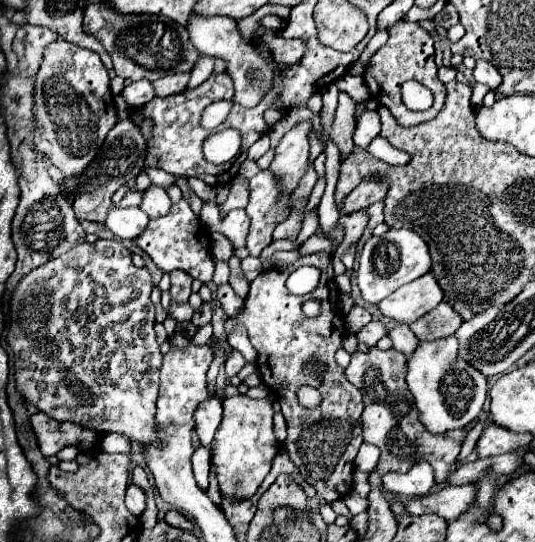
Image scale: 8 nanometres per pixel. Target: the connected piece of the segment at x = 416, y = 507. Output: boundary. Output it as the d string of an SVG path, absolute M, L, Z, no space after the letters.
M475 484L447 486L439 492L415 498L407 504L407 514L439 514L445 520L457 520L475 502Z

